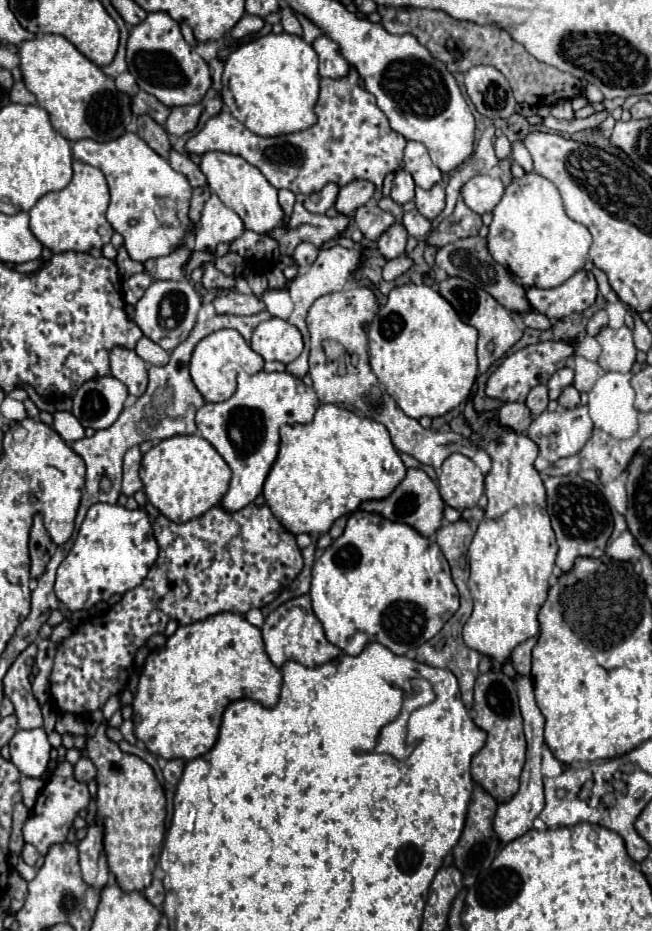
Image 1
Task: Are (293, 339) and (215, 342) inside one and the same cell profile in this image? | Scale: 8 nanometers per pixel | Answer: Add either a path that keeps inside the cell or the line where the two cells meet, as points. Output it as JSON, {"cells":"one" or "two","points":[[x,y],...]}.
{"cells":"two","points":[[248,341],[250,347],[256,353],[258,353],[258,355],[261,355],[264,358],[265,362]]}

